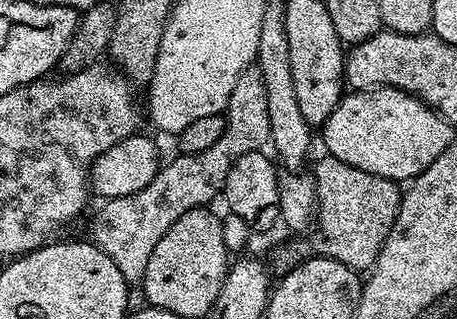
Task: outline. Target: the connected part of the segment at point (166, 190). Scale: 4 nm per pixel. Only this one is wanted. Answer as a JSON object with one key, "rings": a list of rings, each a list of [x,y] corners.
{"rings":[[[256,65],[247,67],[239,80],[235,80],[223,117],[225,131],[211,148],[198,154],[178,153],[177,158],[160,167],[155,178],[141,191],[108,199],[103,205],[105,207],[94,216],[91,241],[115,260],[115,268],[123,272],[126,282],[140,283],[147,272],[147,260],[151,260],[151,252],[155,252],[155,244],[163,240],[163,232],[167,232],[179,216],[208,207],[209,201],[224,191],[227,172],[231,172],[231,164],[235,164],[239,156],[247,156],[247,152],[256,150],[264,151],[270,145],[267,88]]]}

